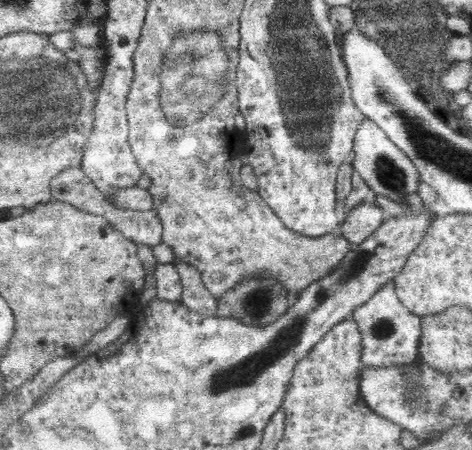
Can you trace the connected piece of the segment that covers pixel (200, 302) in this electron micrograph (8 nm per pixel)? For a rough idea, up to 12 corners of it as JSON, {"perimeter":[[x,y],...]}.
{"perimeter":[[174,263],[183,283],[181,301],[188,310],[217,315],[217,299],[200,270]]}

